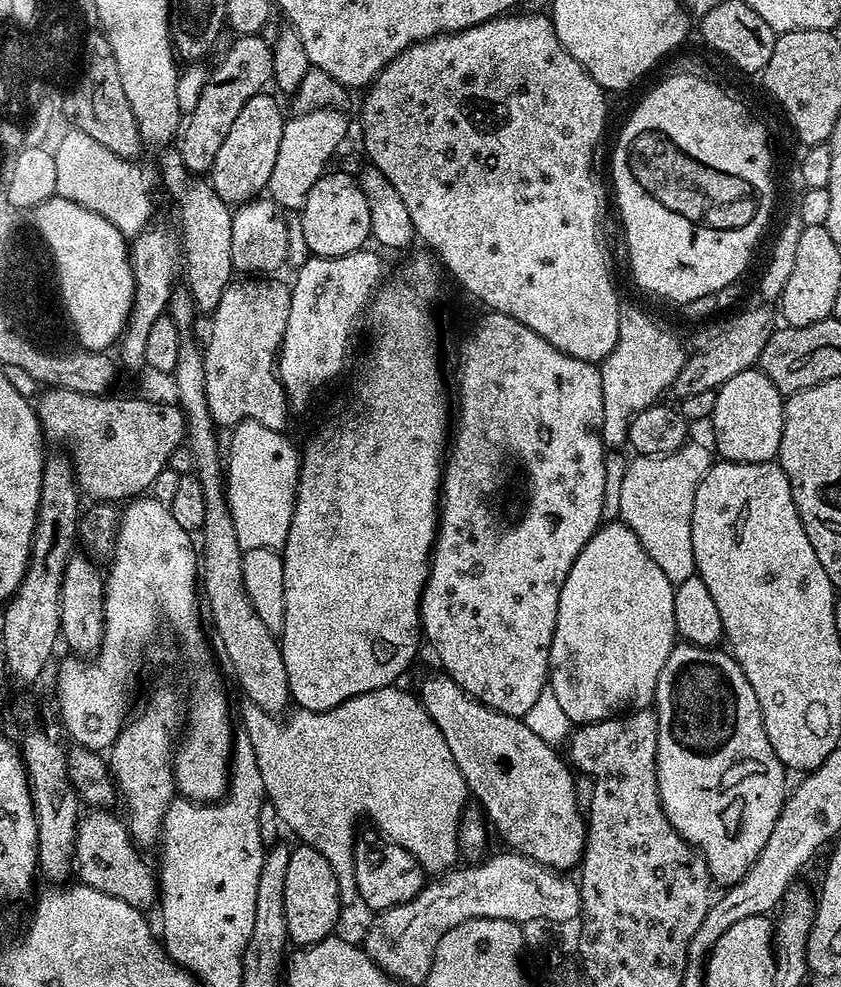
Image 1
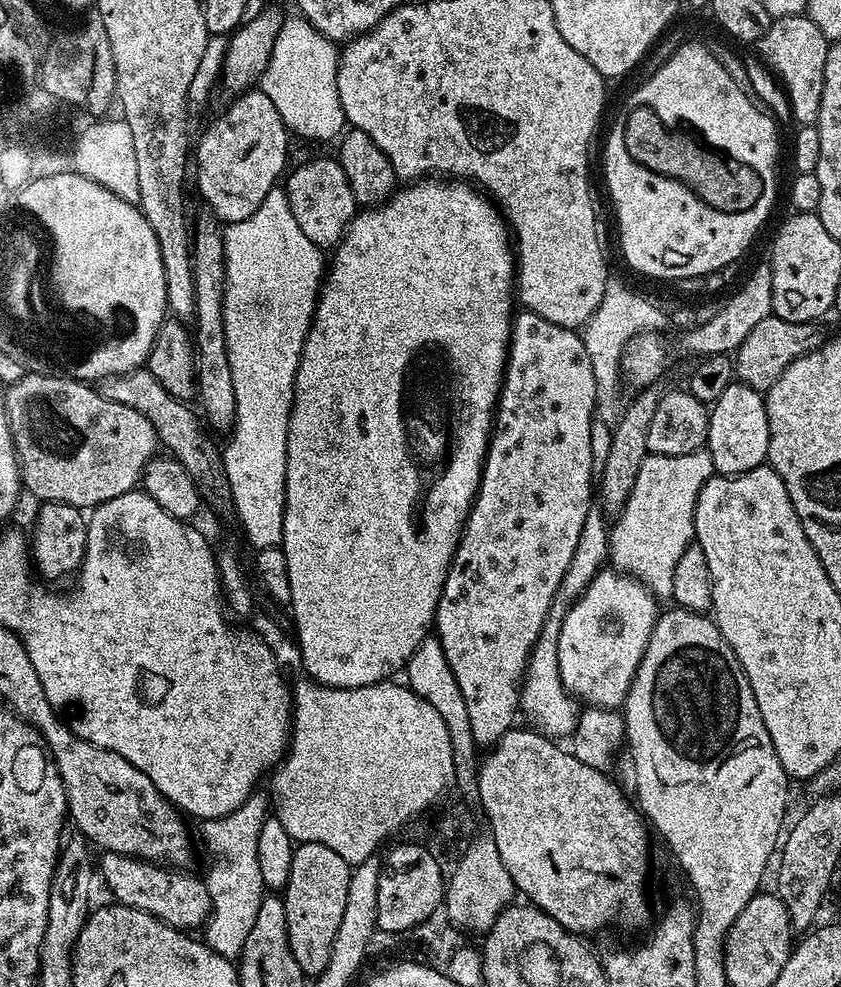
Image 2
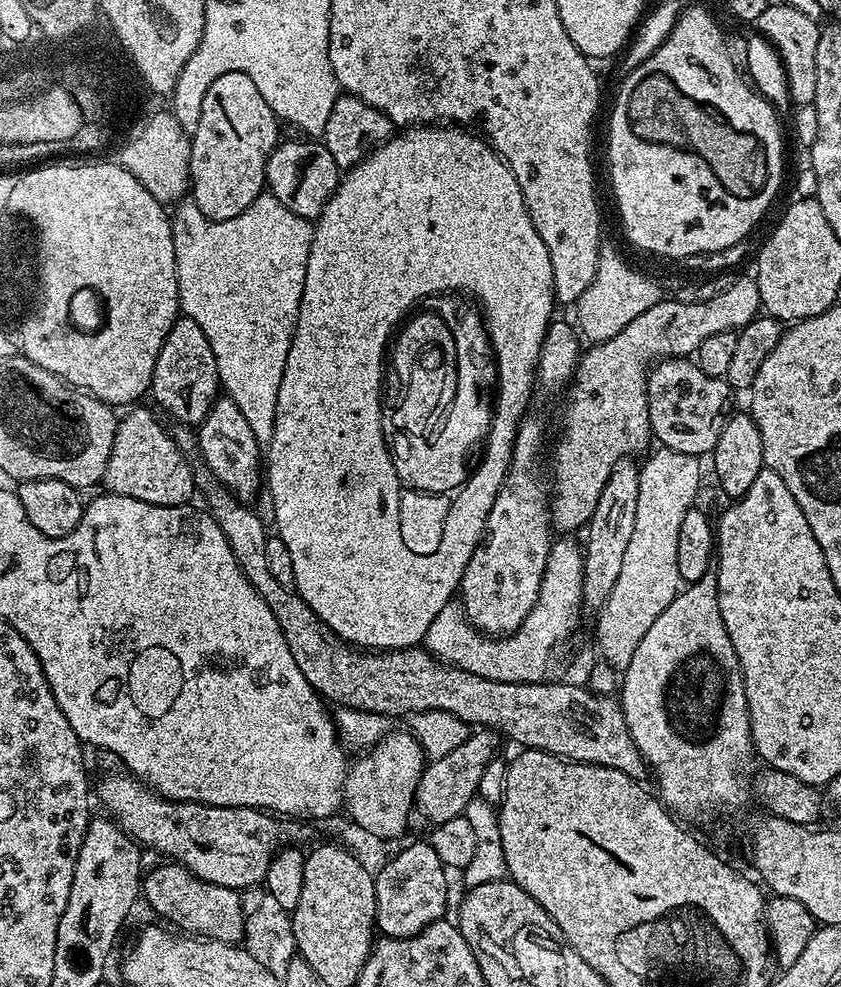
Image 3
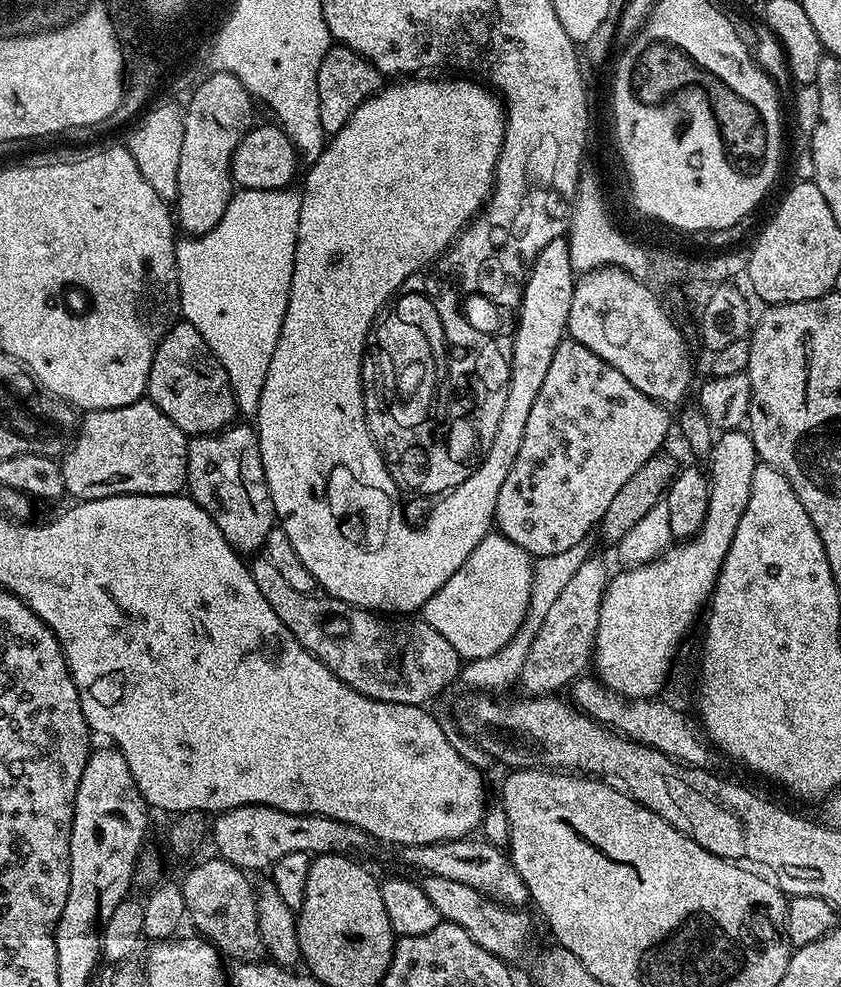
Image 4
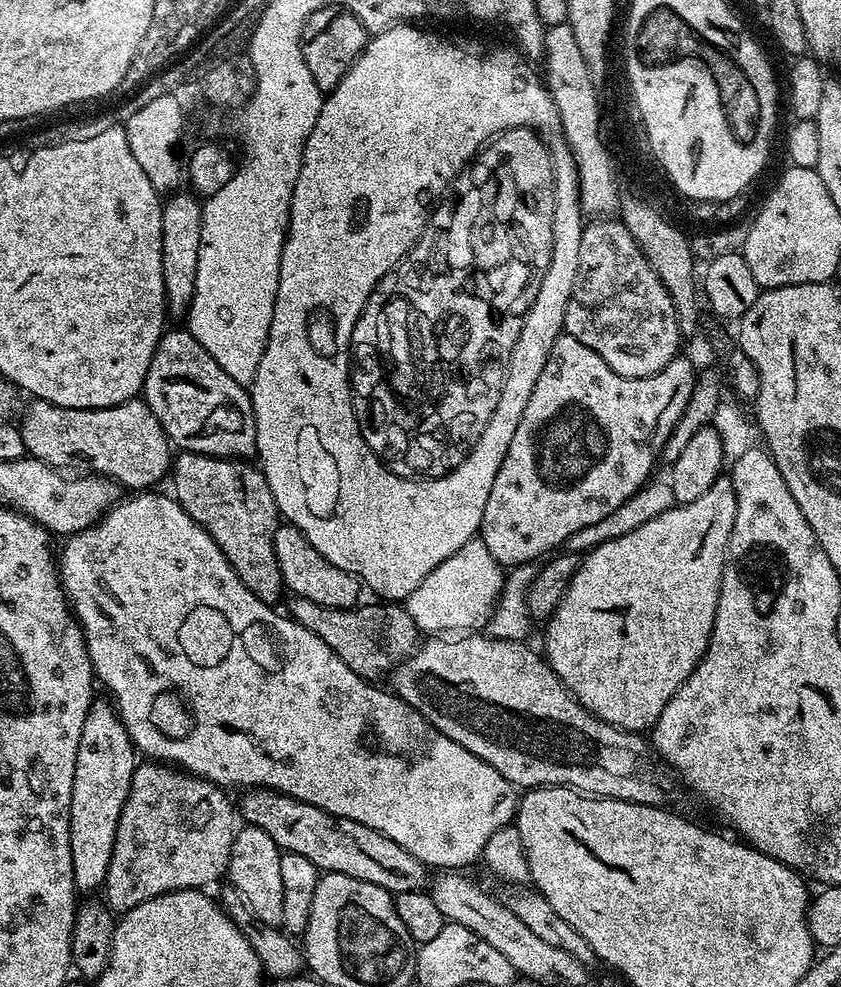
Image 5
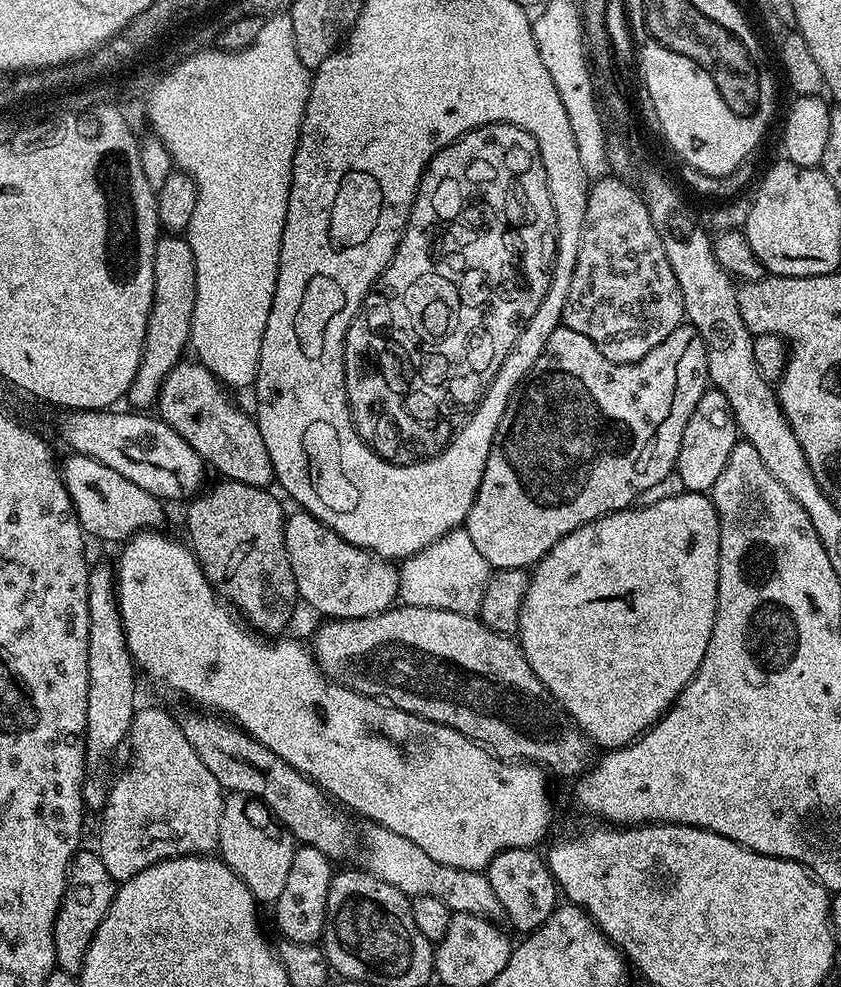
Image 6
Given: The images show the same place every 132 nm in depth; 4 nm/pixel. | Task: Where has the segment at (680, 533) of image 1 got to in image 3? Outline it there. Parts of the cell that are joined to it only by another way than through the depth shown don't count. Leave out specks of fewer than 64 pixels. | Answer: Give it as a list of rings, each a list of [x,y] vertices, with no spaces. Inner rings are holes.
[[[657,447],[655,451],[647,457],[649,460],[645,464],[639,465],[638,514],[634,517],[634,534],[630,534],[630,543],[622,558],[622,570],[600,614],[604,616],[596,620],[596,644],[609,666],[617,670],[630,666],[630,658],[634,658],[634,650],[638,650],[642,634],[654,626],[654,618],[658,618],[658,614],[662,614],[662,610],[666,610],[666,606],[670,606],[670,602],[674,602],[680,593],[682,581],[678,574],[678,530],[682,526],[682,518],[686,518],[688,511],[697,503],[696,495],[700,492],[701,461],[697,457],[678,454],[669,448]]]

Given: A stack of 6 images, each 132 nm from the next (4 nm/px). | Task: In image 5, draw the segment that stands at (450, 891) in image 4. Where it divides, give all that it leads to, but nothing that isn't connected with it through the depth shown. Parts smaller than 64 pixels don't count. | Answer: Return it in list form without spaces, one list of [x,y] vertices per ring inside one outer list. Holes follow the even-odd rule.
[[[249,788],[241,796],[244,797],[240,804],[238,800],[238,812],[241,817],[244,815],[245,825],[266,830],[281,852],[293,852],[302,854],[302,858],[310,858],[321,873],[350,874],[350,878],[374,882],[374,886],[382,886],[382,890],[393,894],[418,892],[429,883],[430,872],[422,861],[402,850],[398,842],[386,838],[386,834],[378,834],[378,830],[362,826],[362,822],[335,816],[271,788]]]

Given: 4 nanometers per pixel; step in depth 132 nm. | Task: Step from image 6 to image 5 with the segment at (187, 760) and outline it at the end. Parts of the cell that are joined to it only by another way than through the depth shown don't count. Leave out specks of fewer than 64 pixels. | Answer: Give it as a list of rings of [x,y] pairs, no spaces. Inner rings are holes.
[[[142,762],[136,767],[135,774],[131,778],[130,794],[127,795],[126,805],[123,806],[122,815],[119,818],[118,830],[115,832],[114,851],[111,854],[110,866],[107,868],[107,876],[102,885],[102,892],[105,892],[105,903],[111,911],[123,914],[133,909],[134,906],[141,905],[142,902],[149,901],[150,898],[158,897],[163,893],[172,892],[175,889],[198,888],[205,889],[208,884],[220,879],[228,871],[229,854],[233,846],[233,838],[236,833],[234,818],[236,810],[227,797],[227,791],[219,785],[210,783],[207,779],[197,776],[195,773],[188,773],[183,769],[162,762]]]

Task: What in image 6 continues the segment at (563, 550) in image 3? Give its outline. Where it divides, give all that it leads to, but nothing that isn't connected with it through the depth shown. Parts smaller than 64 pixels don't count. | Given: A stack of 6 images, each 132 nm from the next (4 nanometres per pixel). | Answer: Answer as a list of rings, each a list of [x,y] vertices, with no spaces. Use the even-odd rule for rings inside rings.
[[[463,527],[454,528],[442,538],[430,542],[422,550],[407,557],[399,565],[401,605],[410,608],[450,610],[467,616],[479,613],[484,586],[490,579],[486,558],[478,554],[474,541]]]

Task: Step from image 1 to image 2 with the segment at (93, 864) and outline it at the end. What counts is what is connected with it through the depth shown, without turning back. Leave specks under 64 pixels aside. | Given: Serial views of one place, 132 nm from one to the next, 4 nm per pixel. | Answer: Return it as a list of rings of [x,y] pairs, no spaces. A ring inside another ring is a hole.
[[[104,852],[101,857],[98,860],[98,872],[102,880],[104,876],[108,883],[108,888],[112,891],[111,899],[115,903],[142,910],[181,930],[199,929],[212,915],[210,894],[199,875],[187,876],[184,870],[173,870],[135,856],[119,856],[116,852]]]

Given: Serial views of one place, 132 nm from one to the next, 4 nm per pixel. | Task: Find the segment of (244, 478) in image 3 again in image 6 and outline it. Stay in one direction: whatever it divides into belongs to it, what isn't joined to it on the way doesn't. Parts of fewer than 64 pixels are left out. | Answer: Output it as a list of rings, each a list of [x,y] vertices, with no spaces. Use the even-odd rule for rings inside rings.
[[[223,478],[217,481],[217,484],[209,483],[203,491],[187,501],[186,540],[191,547],[192,555],[200,563],[212,587],[243,617],[249,628],[260,634],[283,633],[280,631],[291,622],[292,611],[295,610],[296,604],[298,605],[294,570],[290,570],[290,558],[286,554],[284,541],[286,508],[271,496],[268,488],[255,488],[237,480]]]

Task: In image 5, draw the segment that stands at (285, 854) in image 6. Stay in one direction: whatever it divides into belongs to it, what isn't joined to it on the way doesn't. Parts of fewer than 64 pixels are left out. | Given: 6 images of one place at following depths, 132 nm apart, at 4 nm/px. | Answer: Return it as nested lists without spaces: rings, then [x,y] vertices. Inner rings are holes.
[[[244,826],[235,833],[233,846],[229,854],[229,866],[226,880],[231,887],[238,890],[244,903],[252,915],[261,924],[268,924],[272,928],[280,928],[282,925],[282,862],[281,850],[266,834],[266,830]]]

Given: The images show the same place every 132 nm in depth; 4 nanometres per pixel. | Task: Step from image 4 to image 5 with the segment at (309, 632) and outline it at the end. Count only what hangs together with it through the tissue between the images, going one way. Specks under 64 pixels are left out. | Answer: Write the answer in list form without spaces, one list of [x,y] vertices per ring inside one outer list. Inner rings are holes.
[[[292,596],[289,601],[287,615],[306,626],[306,630],[318,634],[318,638],[322,638],[322,642],[326,642],[326,646],[330,646],[330,650],[334,650],[334,654],[354,670],[354,674],[369,682],[379,681],[379,676],[387,677],[392,669],[416,651],[422,636],[414,618],[410,618],[408,611],[396,602],[331,608],[318,606],[318,602],[310,602],[310,598],[301,596]]]

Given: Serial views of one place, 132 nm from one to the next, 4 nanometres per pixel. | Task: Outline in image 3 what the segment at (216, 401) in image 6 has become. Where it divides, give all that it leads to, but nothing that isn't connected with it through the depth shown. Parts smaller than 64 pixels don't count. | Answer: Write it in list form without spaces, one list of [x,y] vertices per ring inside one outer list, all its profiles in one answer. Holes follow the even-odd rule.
[[[181,315],[174,322],[158,354],[158,362],[154,366],[152,375],[150,396],[153,396],[173,416],[173,421],[198,426],[206,418],[210,406],[217,400],[220,391],[220,375],[214,362],[214,350],[210,350],[206,334],[202,334],[198,322],[194,322],[189,316]]]

